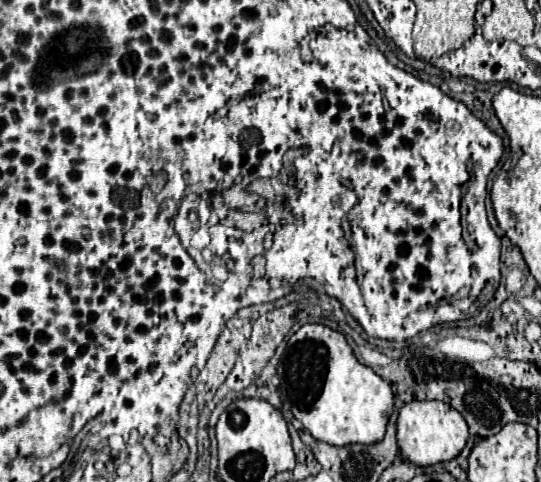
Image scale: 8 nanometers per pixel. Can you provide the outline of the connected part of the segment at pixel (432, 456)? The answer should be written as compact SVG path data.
M414 400L404 404L398 414L398 446L404 458L416 466L432 466L438 462L454 460L468 442L468 424L450 404L444 402L420 402Z

